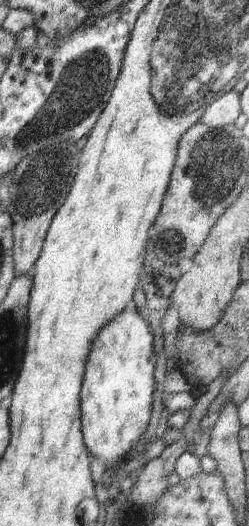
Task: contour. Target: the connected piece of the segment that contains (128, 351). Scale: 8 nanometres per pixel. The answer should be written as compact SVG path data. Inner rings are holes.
M133 307L133 310L124 310L115 317L96 337L90 357L87 359L86 377L83 381L81 399L83 401L83 432L86 445L91 455L94 455L105 469L117 465L133 449L133 445L143 437L151 419L153 407L153 393L155 393L155 337L151 333L154 323Z

